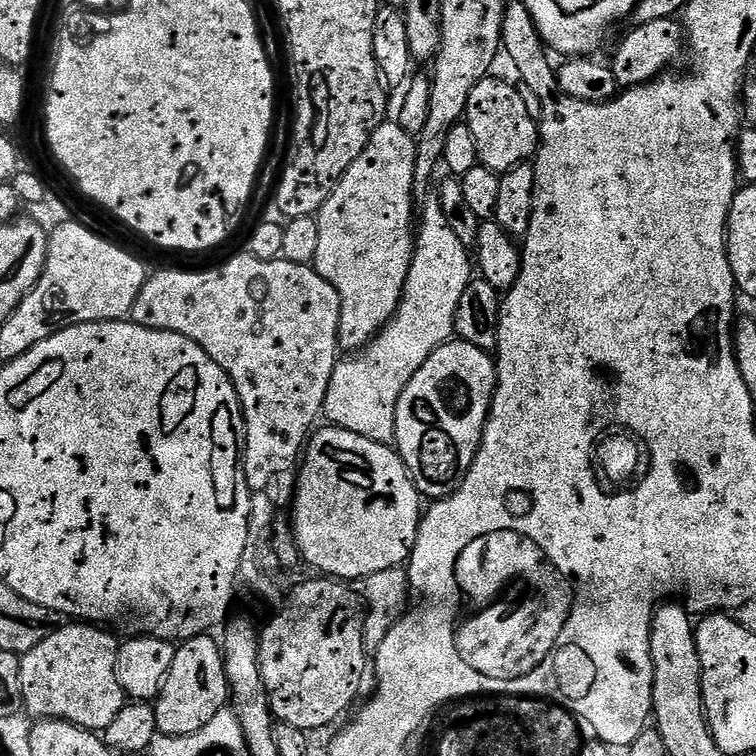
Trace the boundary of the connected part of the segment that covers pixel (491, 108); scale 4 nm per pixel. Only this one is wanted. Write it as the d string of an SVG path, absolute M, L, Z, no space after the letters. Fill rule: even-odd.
M489 74L474 86L466 113L467 126L474 134L474 142L478 142L480 164L501 174L531 161L540 143L537 117L528 109L525 93L517 88L504 80L495 80L495 75Z

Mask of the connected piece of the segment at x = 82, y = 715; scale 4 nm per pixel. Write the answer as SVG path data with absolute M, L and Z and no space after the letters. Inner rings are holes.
M92 622L65 624L65 628L57 627L34 650L20 657L24 708L32 718L65 720L100 734L126 703L116 673L120 644L107 627Z

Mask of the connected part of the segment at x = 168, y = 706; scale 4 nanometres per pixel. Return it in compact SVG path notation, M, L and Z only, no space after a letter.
M208 634L195 636L177 647L174 666L170 666L160 695L154 701L158 732L171 736L194 734L194 730L202 730L202 726L229 703L224 653L221 645L217 641L215 644L212 638Z

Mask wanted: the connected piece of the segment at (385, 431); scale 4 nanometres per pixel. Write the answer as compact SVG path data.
M439 195L429 196L421 212L404 296L396 315L363 354L337 359L324 399L322 416L329 425L362 434L362 438L379 444L395 445L398 398L402 398L402 390L418 374L422 362L453 339L458 302L462 302L462 294L474 278L470 249L462 246L458 234L446 222Z

